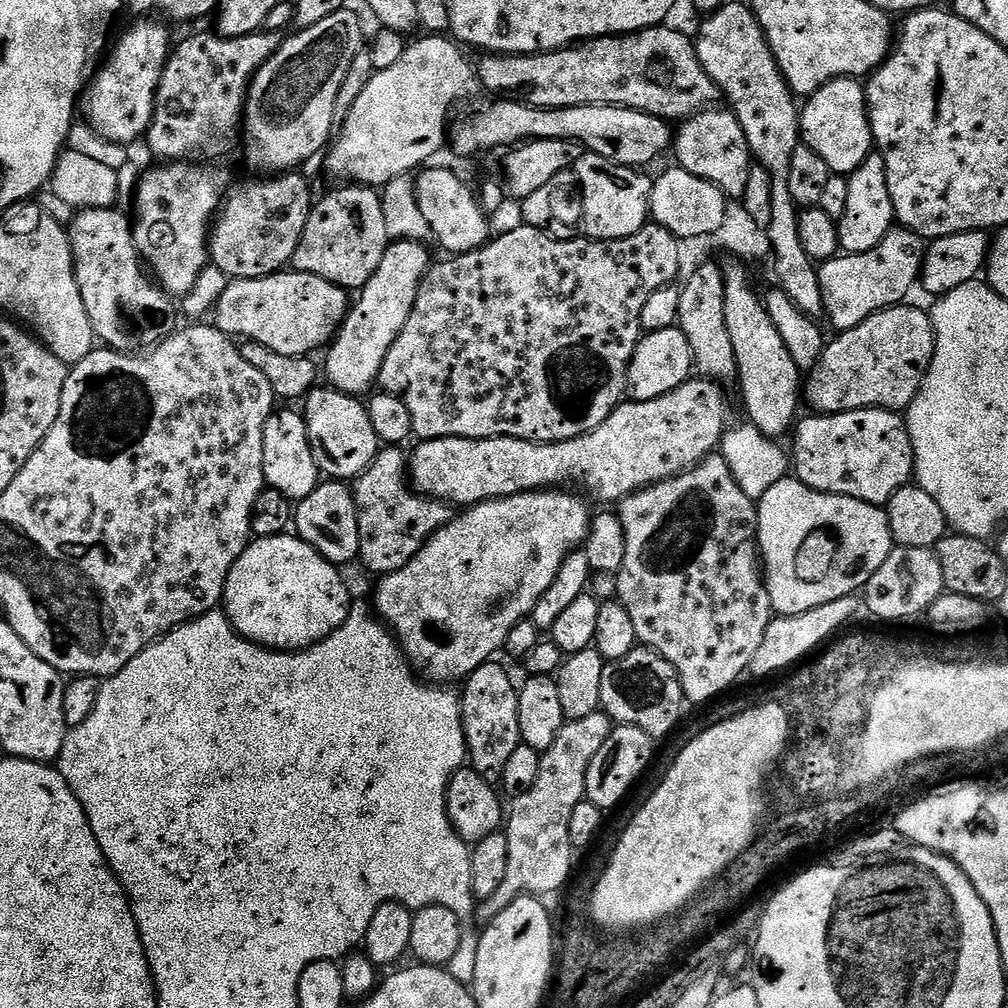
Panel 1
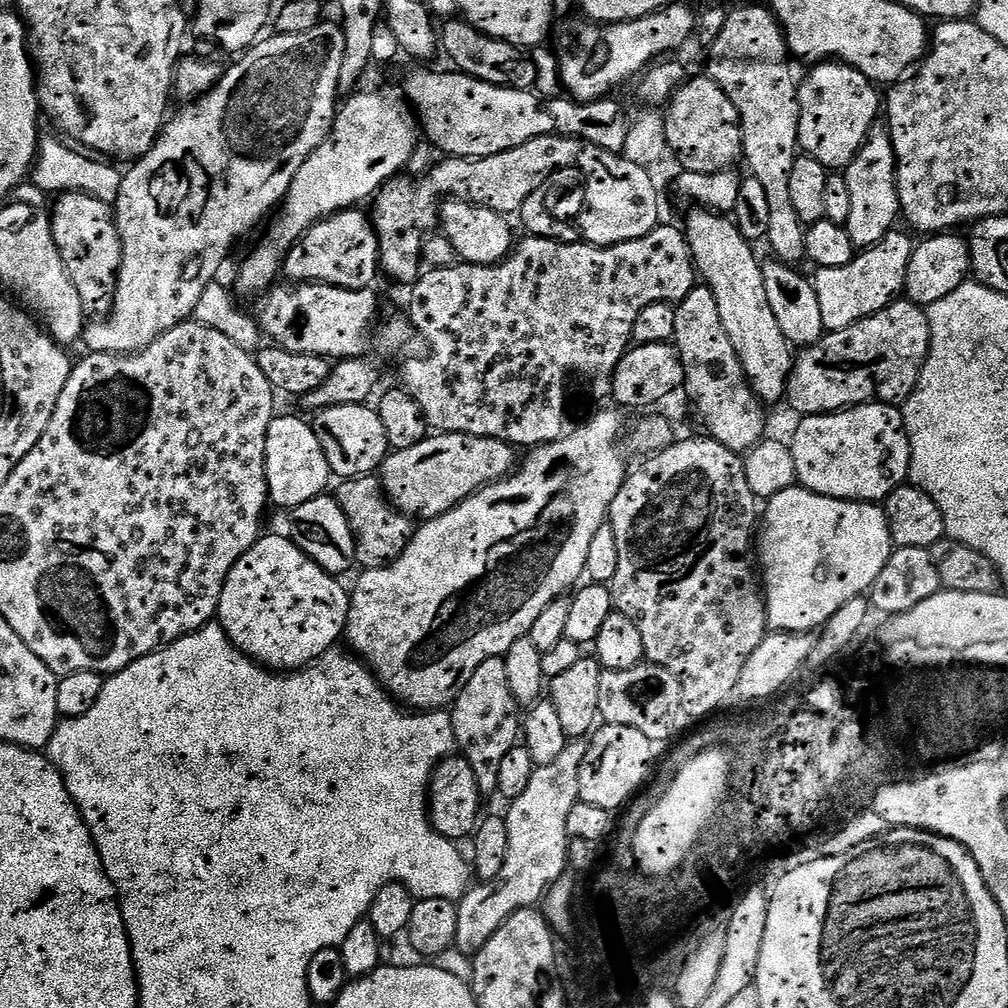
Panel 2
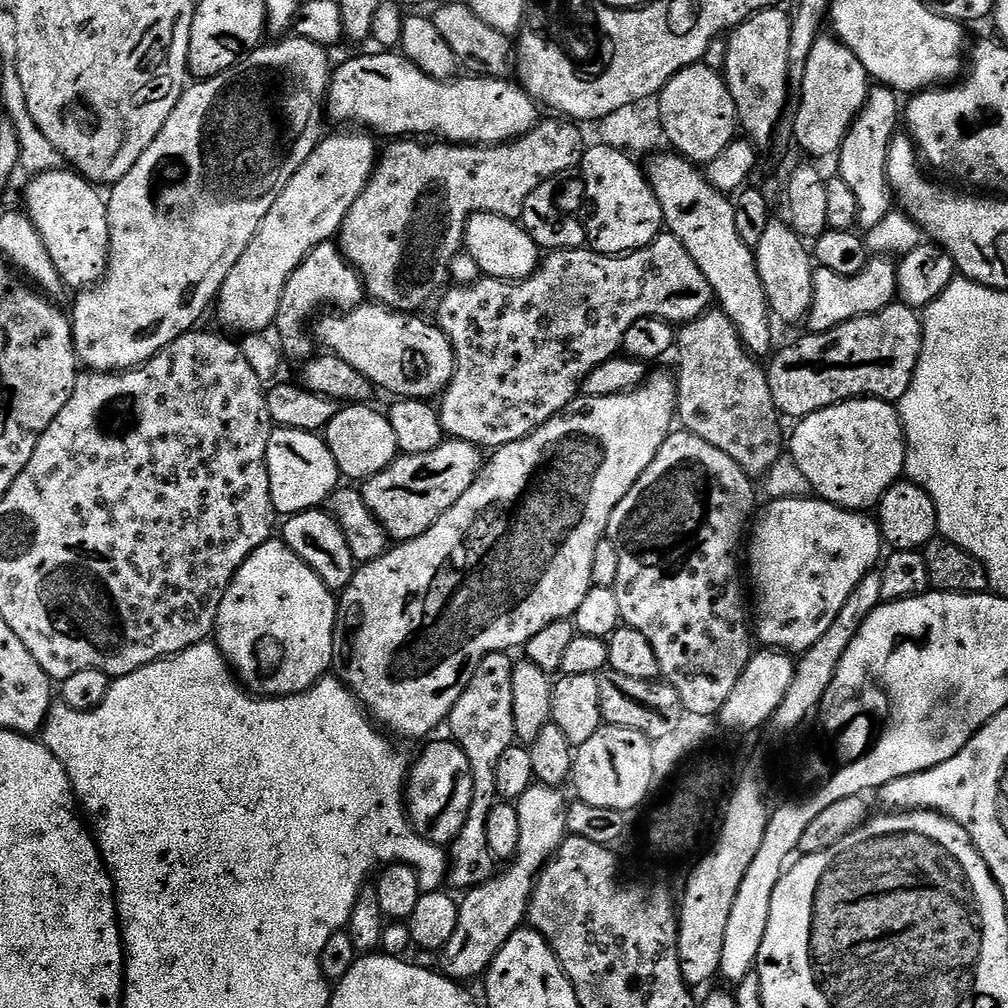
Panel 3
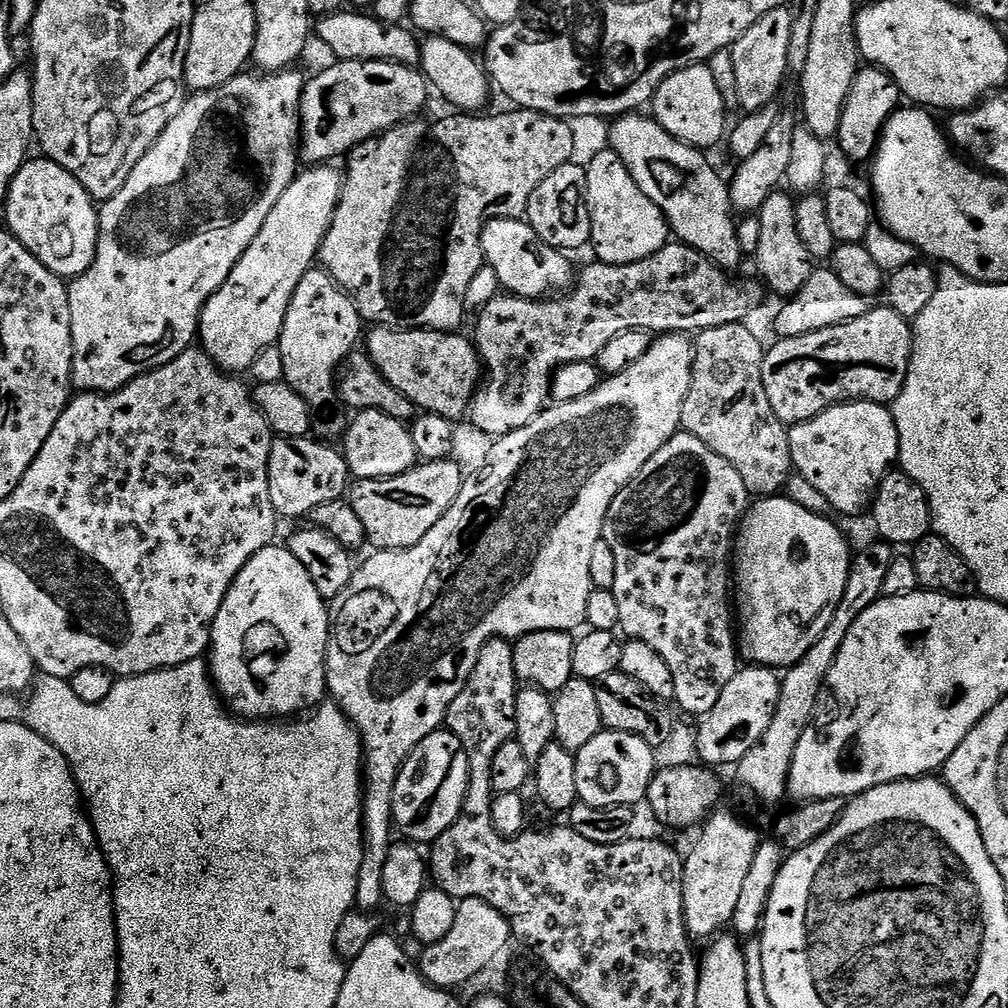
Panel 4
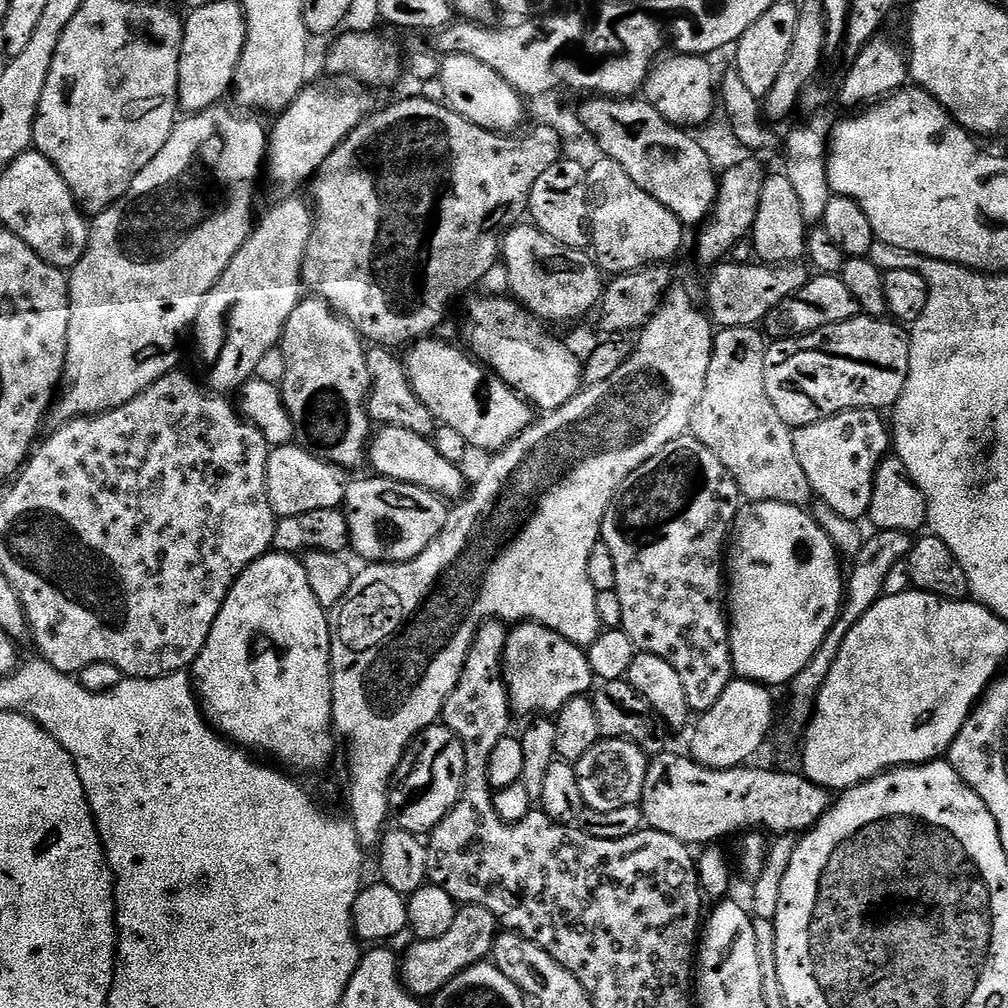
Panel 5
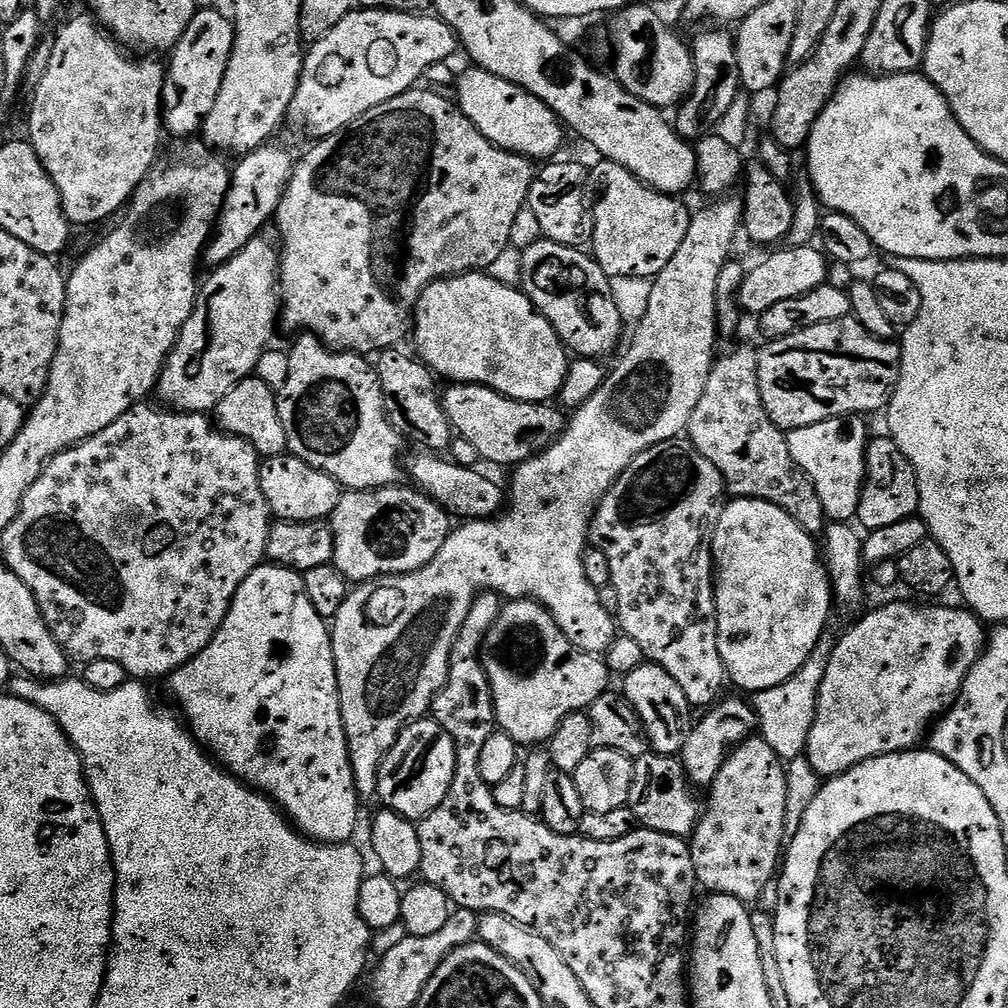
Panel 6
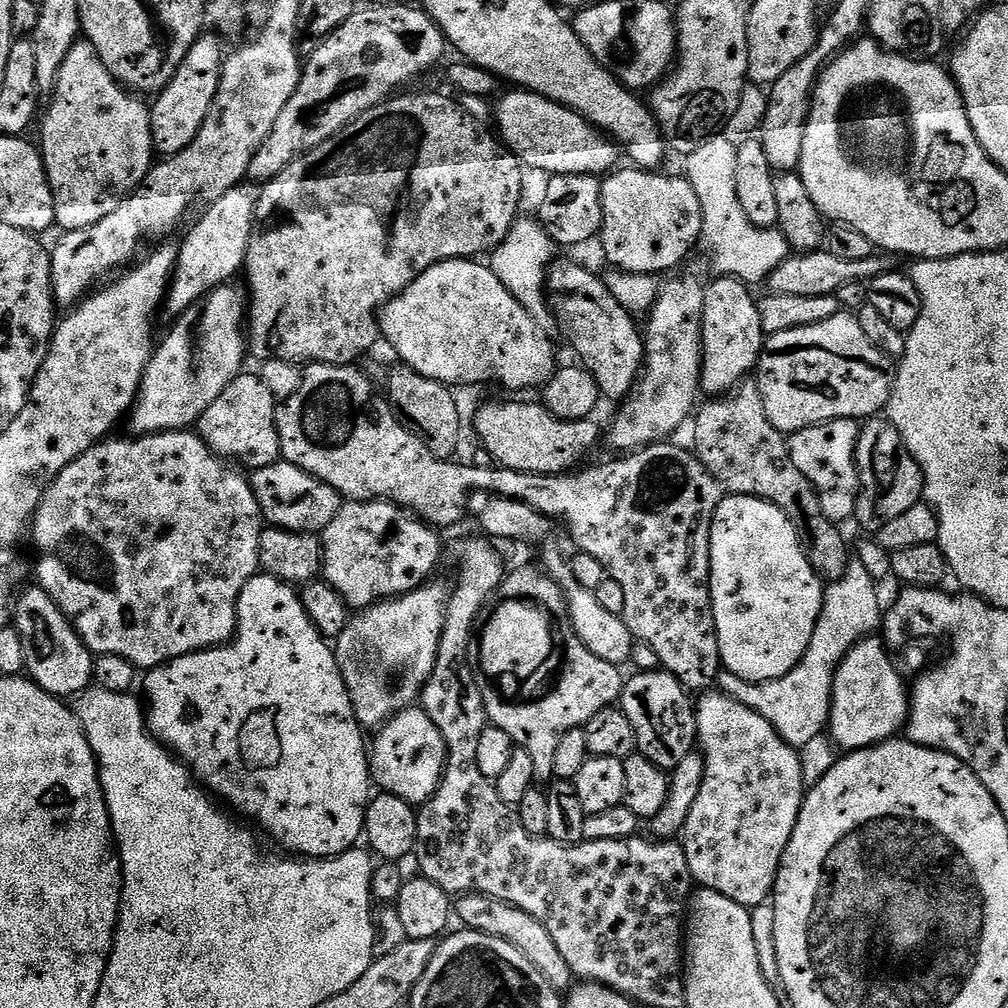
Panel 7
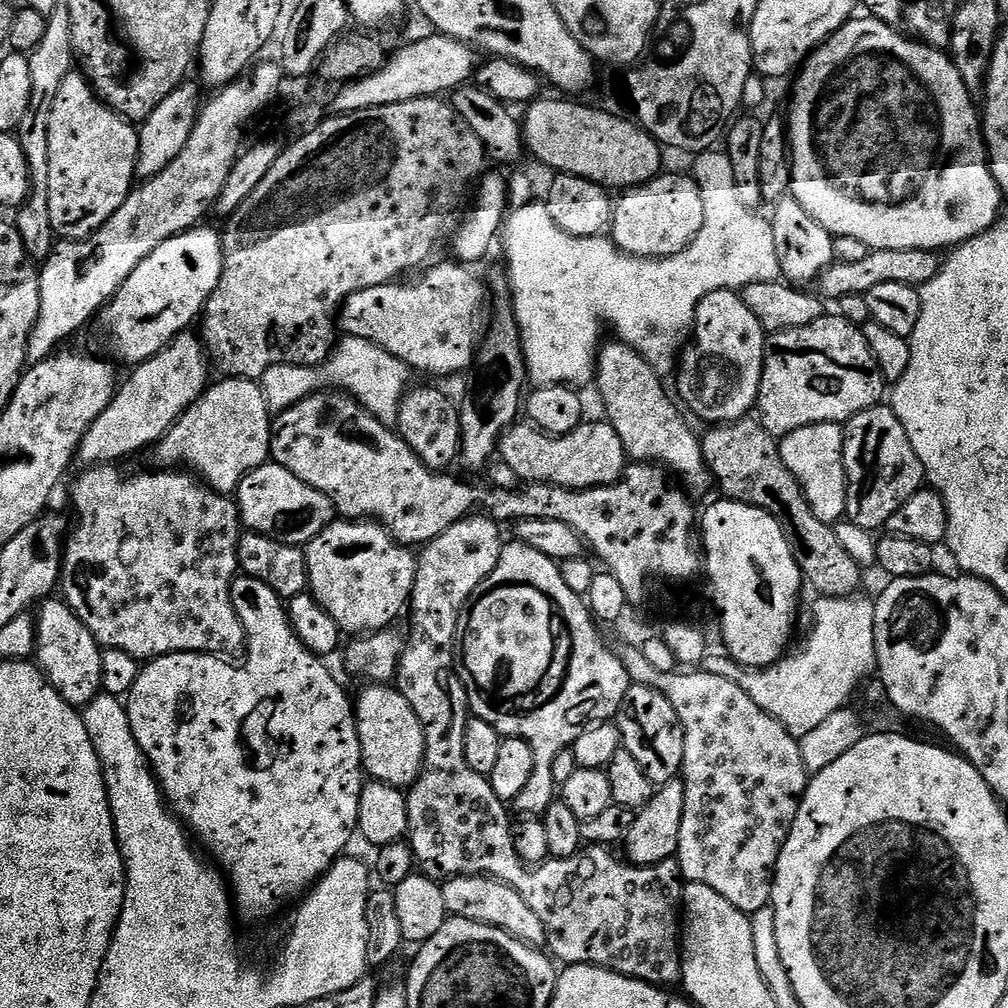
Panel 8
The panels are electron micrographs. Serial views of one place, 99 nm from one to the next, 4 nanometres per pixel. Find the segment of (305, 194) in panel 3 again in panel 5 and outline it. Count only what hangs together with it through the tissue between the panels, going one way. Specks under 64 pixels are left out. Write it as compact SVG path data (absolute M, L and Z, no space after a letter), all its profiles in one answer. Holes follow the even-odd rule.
M284 198L276 204L264 217L259 217L258 223L253 227L252 235L238 250L238 254L234 254L234 258L230 262L230 266L222 274L222 278L218 278L218 282L210 290L210 294L206 294L206 298L202 298L202 310L198 310L198 318L194 325L194 337L196 336L196 348L200 351L200 364L208 371L208 380L206 384L211 391L219 392L221 394L232 394L245 384L247 380L255 377L258 370L258 362L267 352L272 348L277 347L280 343L280 335L284 333L286 322L290 318L290 314L294 310L294 306L299 304L302 299L302 281L300 278L300 271L304 265L304 254L306 246L309 242L309 236L312 233L312 222L314 219L314 212L311 207L308 208L302 201L296 200L300 198Z

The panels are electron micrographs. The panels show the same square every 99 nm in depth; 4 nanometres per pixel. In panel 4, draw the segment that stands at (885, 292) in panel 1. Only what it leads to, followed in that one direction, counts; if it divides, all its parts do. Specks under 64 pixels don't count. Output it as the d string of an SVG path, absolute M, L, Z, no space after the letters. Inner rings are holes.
M820 266L812 271L806 286L783 301L780 313L776 316L776 336L780 338L798 338L806 334L814 334L818 330L826 330L830 326L838 326L850 322L854 318L862 318L862 314L870 311L869 297L854 294L834 274L831 267Z

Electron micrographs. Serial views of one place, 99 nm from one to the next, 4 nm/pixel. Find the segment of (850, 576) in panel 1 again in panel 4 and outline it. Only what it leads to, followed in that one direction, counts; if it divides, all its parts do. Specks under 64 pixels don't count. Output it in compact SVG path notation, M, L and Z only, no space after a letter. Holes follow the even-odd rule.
M784 494L757 499L740 521L734 541L734 588L738 593L739 611L740 608L744 611L744 632L742 628L738 648L741 653L748 652L753 665L773 670L794 667L806 650L822 638L826 626L830 626L830 618L834 618L842 594L846 594L854 557L854 548L848 545L836 522L802 510L798 502Z

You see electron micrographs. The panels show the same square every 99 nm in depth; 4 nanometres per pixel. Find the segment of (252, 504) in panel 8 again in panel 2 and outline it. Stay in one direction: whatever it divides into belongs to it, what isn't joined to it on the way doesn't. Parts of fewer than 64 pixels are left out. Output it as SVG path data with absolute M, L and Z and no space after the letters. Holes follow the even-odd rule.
M277 415L270 422L270 430L266 434L266 482L268 498L273 505L291 510L302 506L302 502L310 502L310 498L325 495L328 480L333 479L332 467L326 462L326 454L322 454L322 442L318 442L318 434L311 423L308 424L300 416Z

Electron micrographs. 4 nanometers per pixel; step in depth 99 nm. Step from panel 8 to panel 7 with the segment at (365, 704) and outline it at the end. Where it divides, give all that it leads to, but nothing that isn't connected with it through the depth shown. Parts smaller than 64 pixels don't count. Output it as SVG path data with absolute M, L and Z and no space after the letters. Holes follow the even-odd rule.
M419 706L403 708L396 716L375 733L376 741L371 741L368 766L370 780L381 793L397 796L413 806L425 804L440 785L440 776L444 772L444 743L438 726Z

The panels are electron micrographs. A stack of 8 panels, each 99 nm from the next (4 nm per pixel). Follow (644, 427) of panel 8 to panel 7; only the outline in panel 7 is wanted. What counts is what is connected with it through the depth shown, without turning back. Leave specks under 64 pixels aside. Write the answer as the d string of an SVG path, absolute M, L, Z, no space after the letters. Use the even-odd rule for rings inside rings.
M553 259L544 274L544 286L547 289L546 299L549 307L554 311L560 328L564 331L566 339L572 343L579 363L592 375L594 382L598 382L601 393L605 397L625 397L636 377L639 377L641 368L644 367L644 338L641 329L636 329L633 313L614 298L614 294L603 279L599 280L588 268L575 264L572 260Z

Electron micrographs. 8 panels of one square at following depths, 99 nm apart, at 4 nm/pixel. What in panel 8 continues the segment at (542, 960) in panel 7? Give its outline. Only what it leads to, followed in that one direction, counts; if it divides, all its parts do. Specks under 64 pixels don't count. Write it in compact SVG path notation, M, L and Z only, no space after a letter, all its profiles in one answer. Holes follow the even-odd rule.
M449 876L442 884L442 899L446 901L449 917L461 916L501 928L523 944L531 944L534 948L543 949L547 945L546 930L538 914L530 910L526 898L522 898L514 886L502 882L496 876Z

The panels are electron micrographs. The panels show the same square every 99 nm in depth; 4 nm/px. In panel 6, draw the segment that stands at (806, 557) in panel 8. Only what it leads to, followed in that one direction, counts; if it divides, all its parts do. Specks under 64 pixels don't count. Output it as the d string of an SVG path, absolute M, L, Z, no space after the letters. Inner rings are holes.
M736 348L723 356L724 353L713 363L706 390L702 390L702 398L698 398L694 414L690 414L687 439L698 450L698 454L702 454L702 458L710 458L710 462L718 466L724 479L724 487L733 497L770 502L786 510L786 514L790 514L790 518L794 518L794 522L798 522L798 526L802 526L802 530L809 532L813 538L819 537L826 527L822 501L818 499L810 478L794 462L785 429L775 424L770 414L766 414L766 406L762 402L758 386L757 349Z

